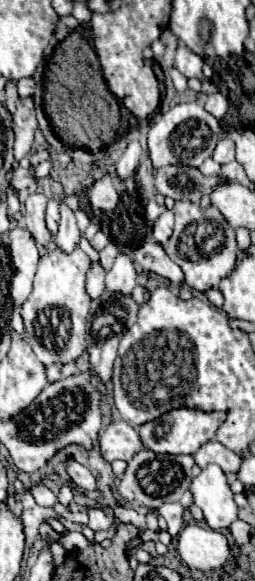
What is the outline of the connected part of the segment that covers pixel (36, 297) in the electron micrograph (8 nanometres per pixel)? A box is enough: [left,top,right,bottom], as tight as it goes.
[23,247,89,367]

